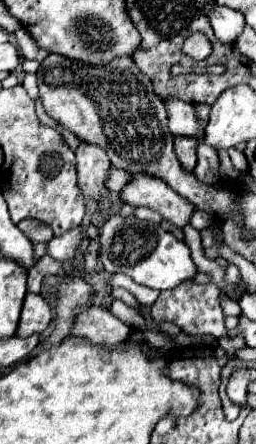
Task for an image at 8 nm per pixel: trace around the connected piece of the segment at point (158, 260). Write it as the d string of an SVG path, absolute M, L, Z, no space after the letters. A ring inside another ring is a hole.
M109 217L101 227L101 261L107 273L125 273L135 283L167 291L185 281L193 281L197 275L189 247L161 225L145 225L137 217Z

